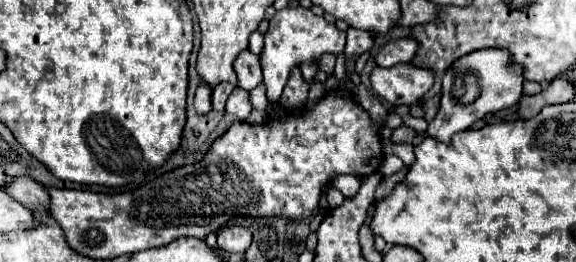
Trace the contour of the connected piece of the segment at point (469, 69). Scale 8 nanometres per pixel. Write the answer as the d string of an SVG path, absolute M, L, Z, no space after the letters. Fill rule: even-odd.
M480 49L454 61L442 77L442 99L436 117L428 123L428 135L450 145L452 135L466 131L474 121L488 113L508 109L522 97L524 67L512 61L508 49Z

